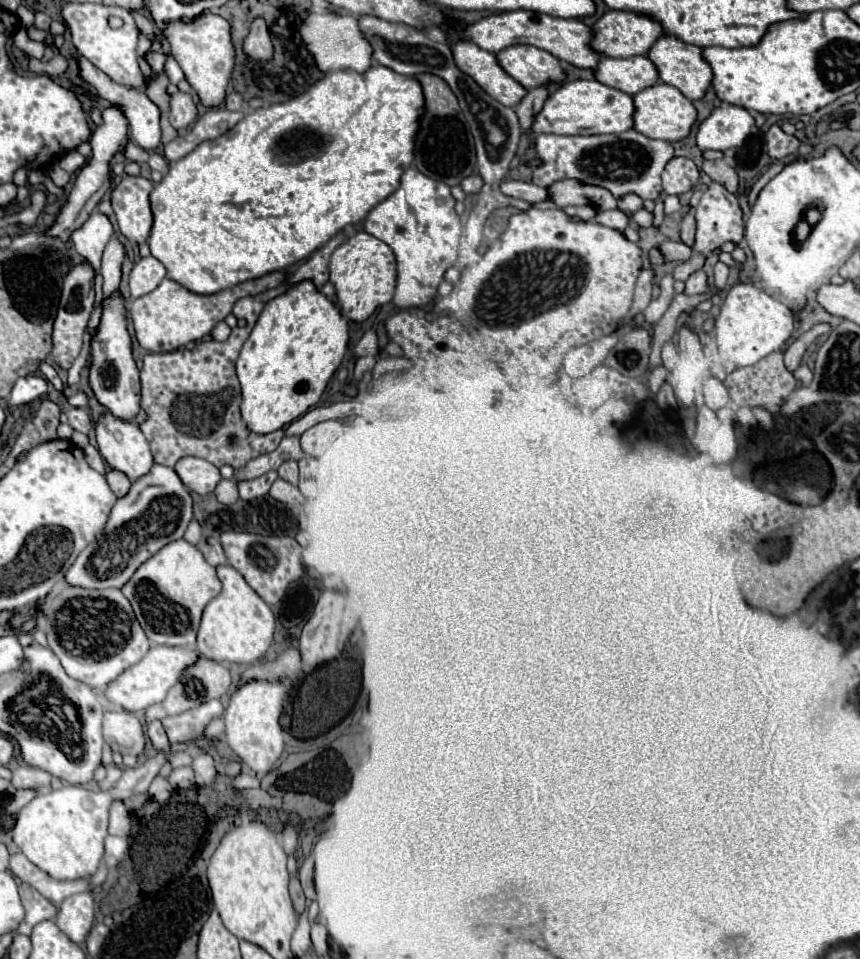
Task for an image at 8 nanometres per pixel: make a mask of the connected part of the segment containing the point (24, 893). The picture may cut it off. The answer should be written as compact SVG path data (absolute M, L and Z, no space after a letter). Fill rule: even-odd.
M22 884L20 886L20 898L22 898L22 904L24 904L24 910L26 910L26 916L24 920L20 922L18 926L18 934L24 934L24 936L30 936L32 934L32 928L38 924L38 922L44 922L44 920L54 920L56 916L56 906L46 900L42 894L38 894L32 886L28 884Z

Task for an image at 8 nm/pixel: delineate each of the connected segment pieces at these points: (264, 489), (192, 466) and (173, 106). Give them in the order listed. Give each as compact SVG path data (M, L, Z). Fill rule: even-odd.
M272 470L272 472L264 474L264 476L260 476L260 478L254 478L254 480L248 480L248 482L238 482L240 498L254 500L254 498L260 498L260 496L266 496L276 478L278 478L278 472Z
M186 456L174 466L174 470L180 476L180 480L184 482L184 486L200 496L212 494L218 482L222 480L220 470L214 464L206 462L204 458Z
M176 92L170 96L170 124L178 128L188 128L196 120L196 106L190 94Z

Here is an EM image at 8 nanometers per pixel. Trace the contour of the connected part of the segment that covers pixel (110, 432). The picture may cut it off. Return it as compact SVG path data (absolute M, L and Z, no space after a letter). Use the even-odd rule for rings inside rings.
M106 412L96 424L96 440L108 466L126 474L132 482L148 474L154 466L148 442L136 422L122 422Z

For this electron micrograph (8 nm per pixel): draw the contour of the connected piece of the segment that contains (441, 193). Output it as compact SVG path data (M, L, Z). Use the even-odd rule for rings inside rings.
M408 168L402 174L400 188L366 216L364 230L386 242L398 262L398 284L392 300L394 306L420 308L436 298L436 290L444 280L444 272L458 258L462 224L454 204L456 200L450 194L450 186L426 178L420 170Z

